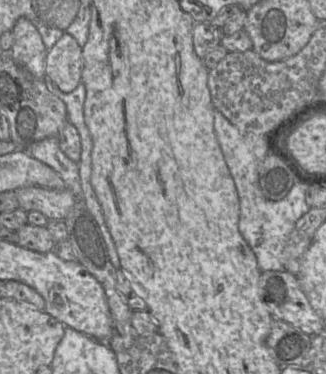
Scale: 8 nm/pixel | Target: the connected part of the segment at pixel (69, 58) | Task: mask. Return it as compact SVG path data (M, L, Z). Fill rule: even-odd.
M64 34L47 52L46 75L60 91L72 92L82 81L83 53L74 37Z

